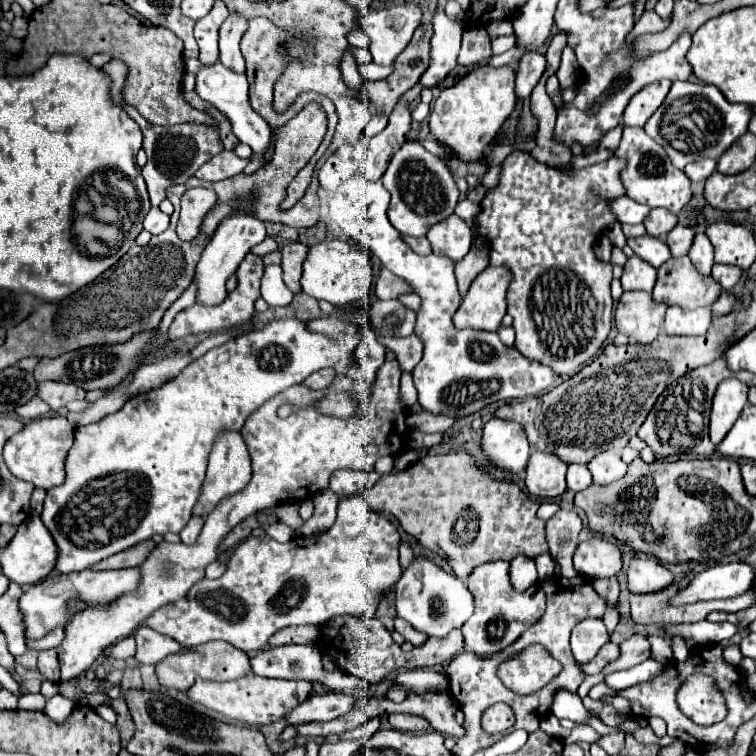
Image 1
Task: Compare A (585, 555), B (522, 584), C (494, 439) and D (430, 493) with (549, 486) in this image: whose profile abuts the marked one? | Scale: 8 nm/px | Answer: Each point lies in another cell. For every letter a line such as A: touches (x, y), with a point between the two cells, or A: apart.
A: apart
B: apart
C: touches (528, 460)
D: touches (534, 497)

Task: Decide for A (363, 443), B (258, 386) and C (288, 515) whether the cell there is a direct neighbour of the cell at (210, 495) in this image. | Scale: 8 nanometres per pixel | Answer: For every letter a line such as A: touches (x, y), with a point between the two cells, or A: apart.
A: touches (246, 484)
B: touches (207, 466)
C: apart

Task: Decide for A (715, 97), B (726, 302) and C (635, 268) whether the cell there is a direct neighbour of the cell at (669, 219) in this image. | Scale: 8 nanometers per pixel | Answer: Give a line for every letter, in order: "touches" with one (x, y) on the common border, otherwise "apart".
A: apart
B: apart
C: apart

